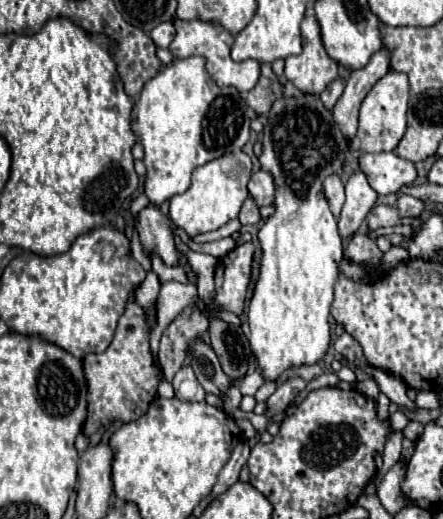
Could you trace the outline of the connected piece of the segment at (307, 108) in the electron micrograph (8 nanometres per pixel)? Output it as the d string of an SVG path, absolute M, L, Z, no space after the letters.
M303 94L301 98L281 98L273 104L265 130L263 130L263 154L259 158L261 168L275 176L275 214L259 230L261 240L261 272L249 302L249 343L261 376L267 382L275 382L285 370L297 366L311 366L325 358L331 328L329 310L333 302L333 286L339 276L339 262L343 258L343 244L337 234L337 220L329 210L329 204L321 192L321 180L335 174L345 164L345 138L333 124L331 110L321 108L319 96Z

